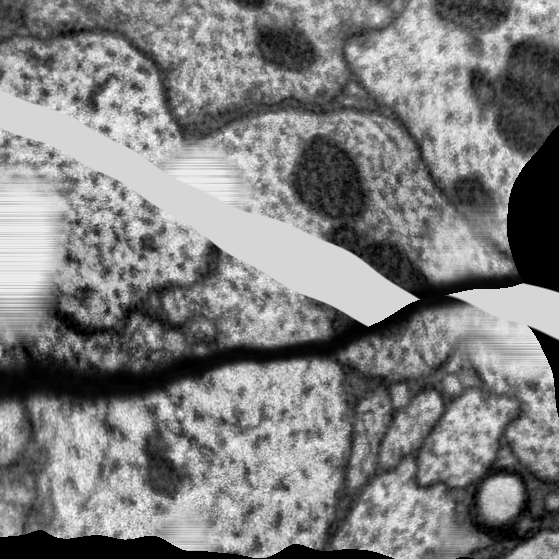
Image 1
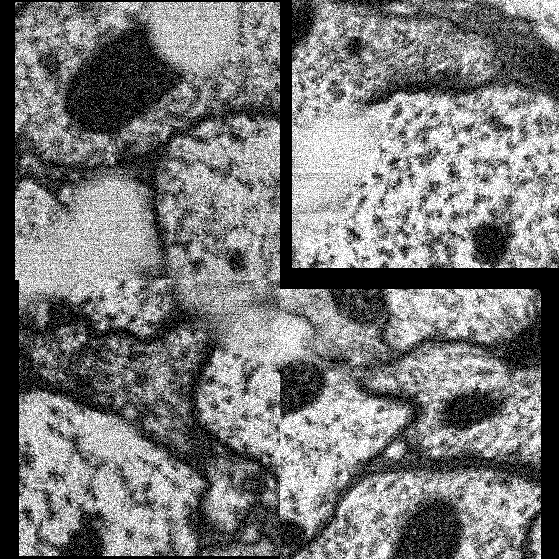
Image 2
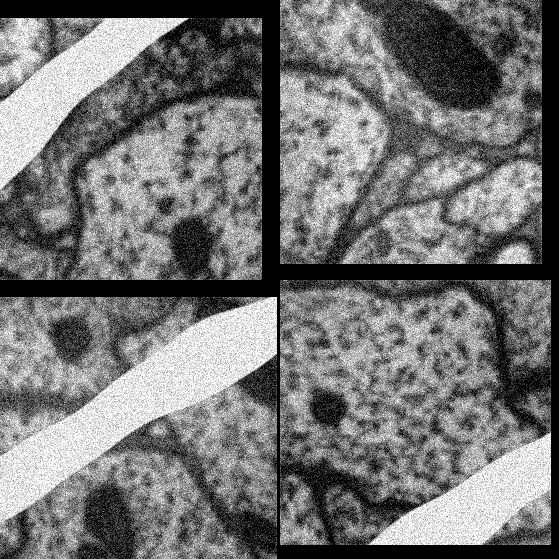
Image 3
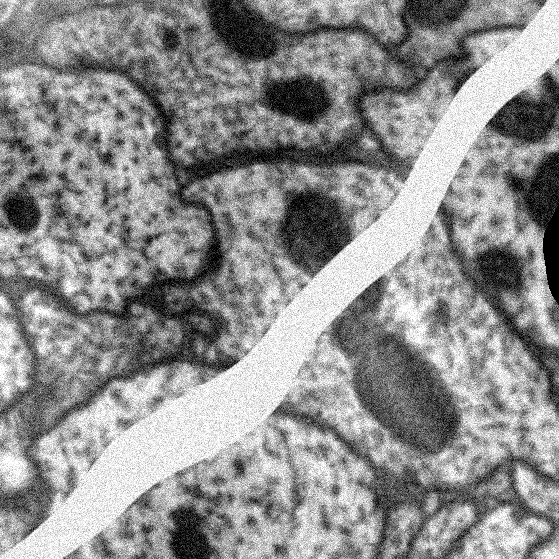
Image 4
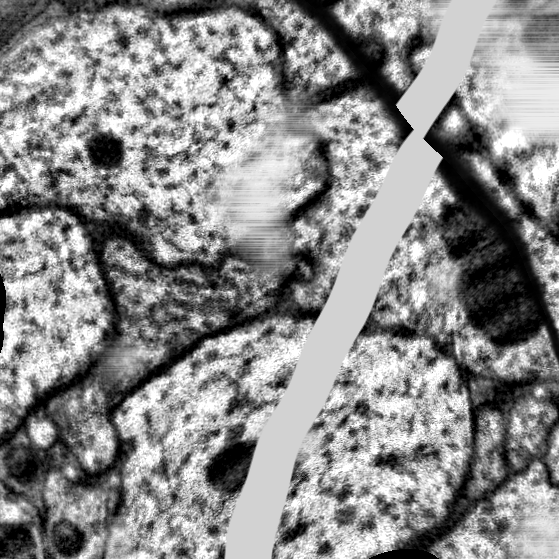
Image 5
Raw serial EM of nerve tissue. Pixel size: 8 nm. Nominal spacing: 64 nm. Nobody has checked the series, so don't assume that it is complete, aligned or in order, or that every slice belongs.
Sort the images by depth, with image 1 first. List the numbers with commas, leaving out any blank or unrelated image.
1, 4, 2, 5, 3

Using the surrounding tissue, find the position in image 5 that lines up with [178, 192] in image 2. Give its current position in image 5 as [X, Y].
[451, 411]

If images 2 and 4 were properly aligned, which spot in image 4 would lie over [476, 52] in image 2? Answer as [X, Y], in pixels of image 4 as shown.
[65, 39]

